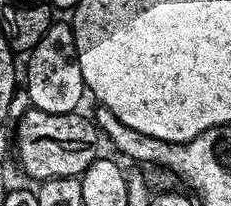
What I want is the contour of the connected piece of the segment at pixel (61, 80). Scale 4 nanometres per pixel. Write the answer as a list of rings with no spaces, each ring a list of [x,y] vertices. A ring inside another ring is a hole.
[[[54,22],[49,25],[47,34],[28,53],[29,65],[23,68],[23,92],[29,95],[28,103],[47,114],[67,114],[78,111],[81,99],[87,96],[85,79],[79,70],[77,47],[72,23]]]

